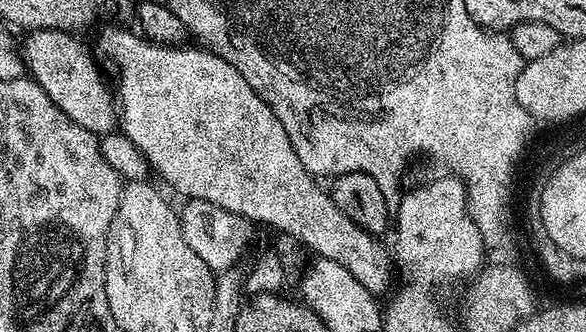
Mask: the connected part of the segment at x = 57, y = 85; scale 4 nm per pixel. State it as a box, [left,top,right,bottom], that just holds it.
[20,31,116,136]

